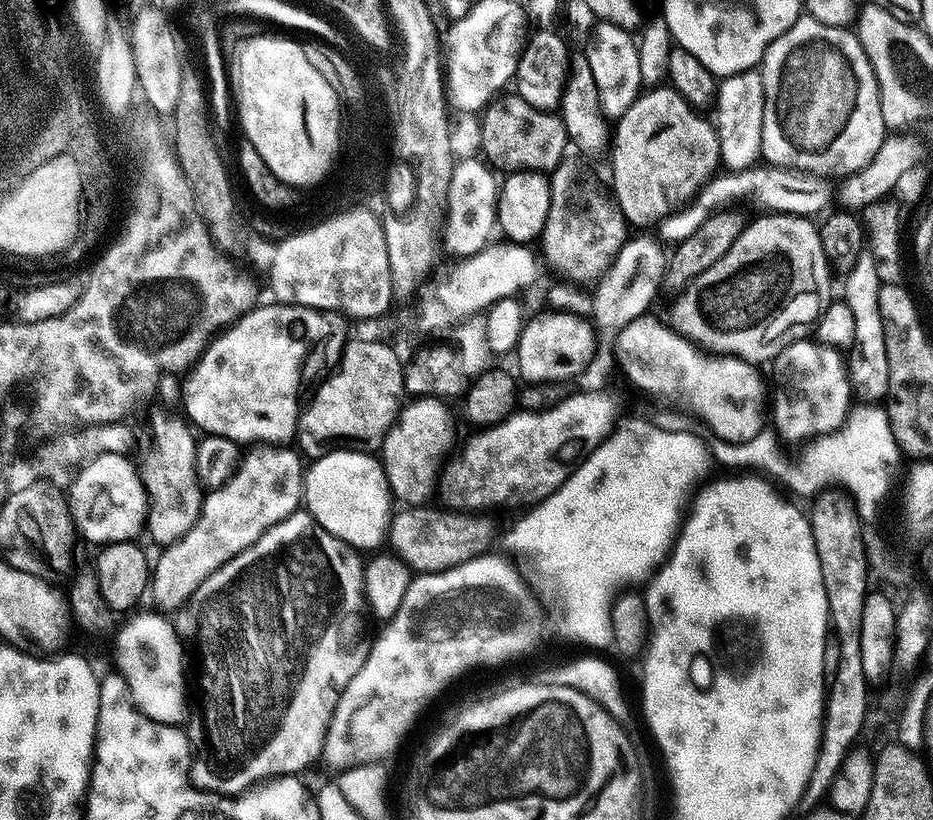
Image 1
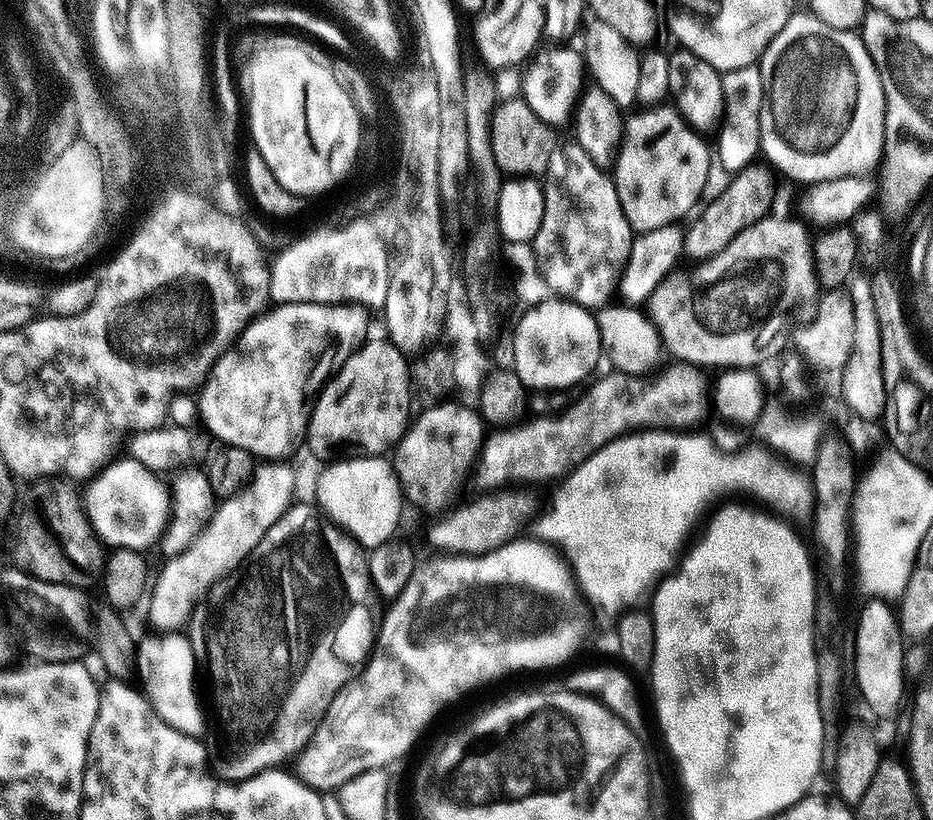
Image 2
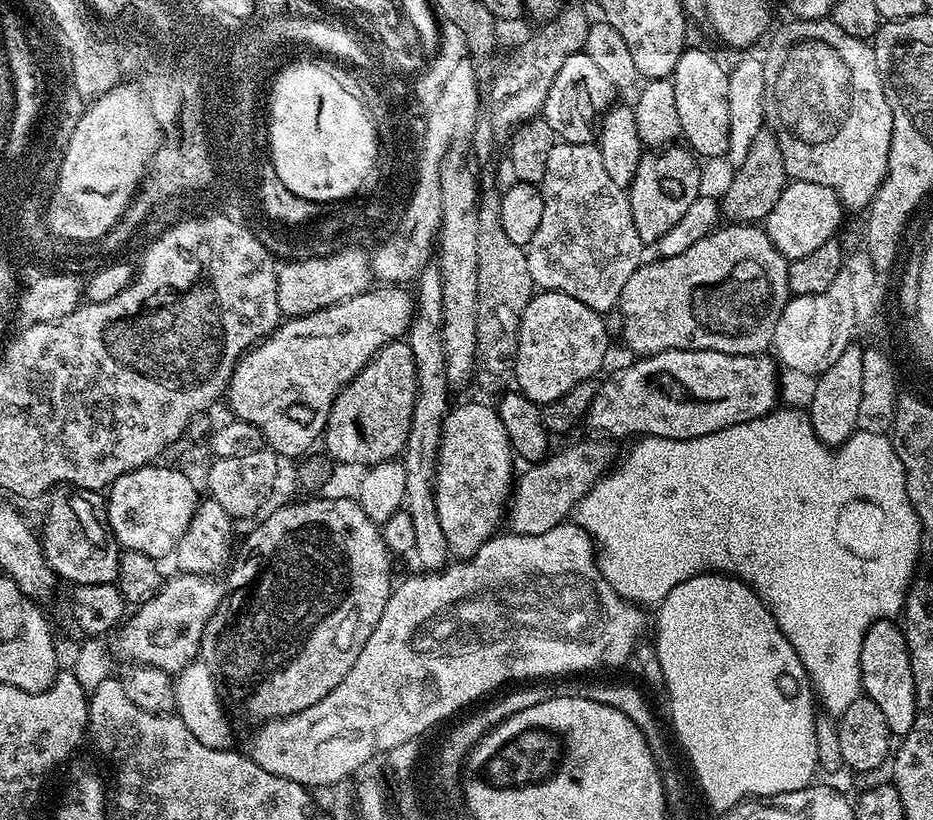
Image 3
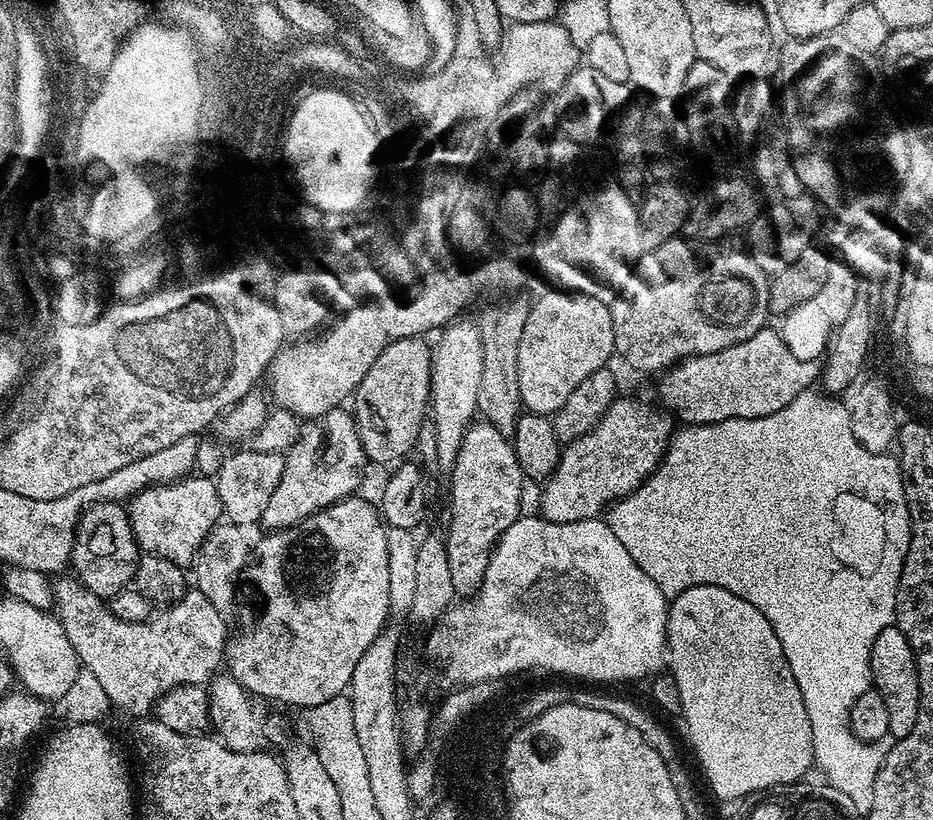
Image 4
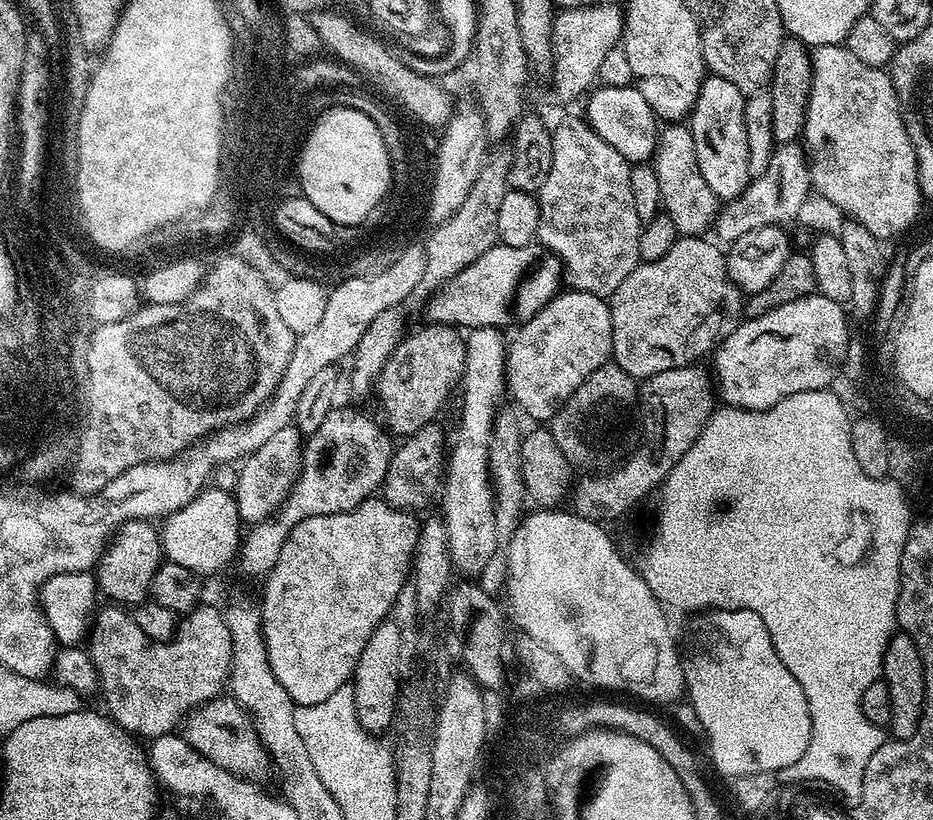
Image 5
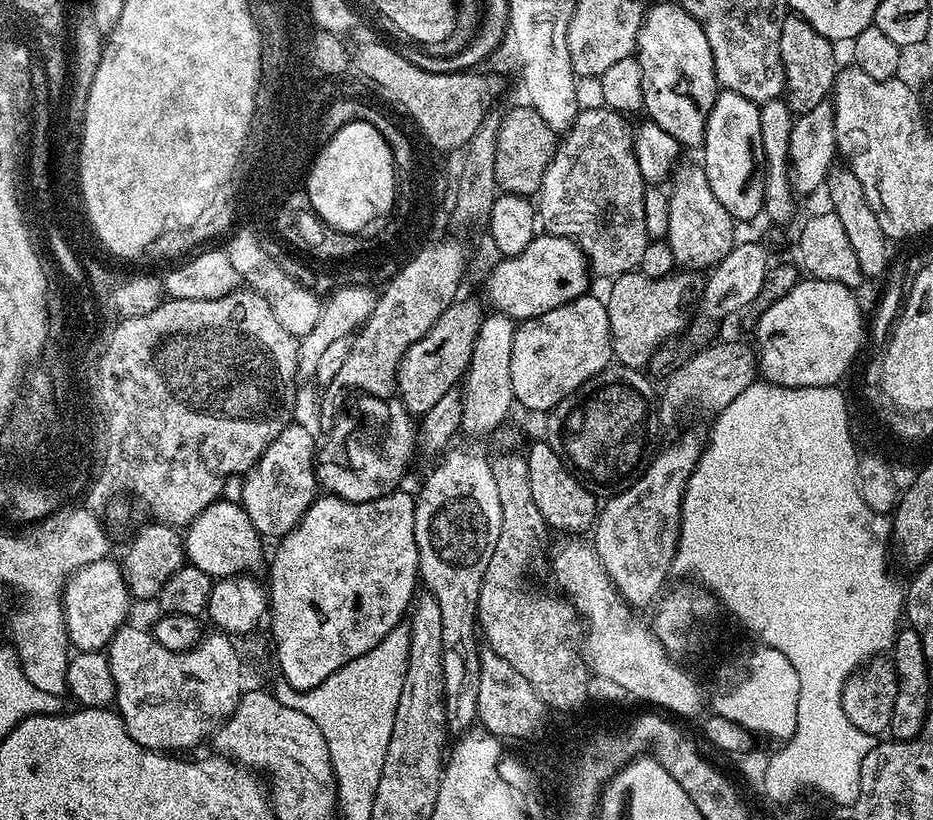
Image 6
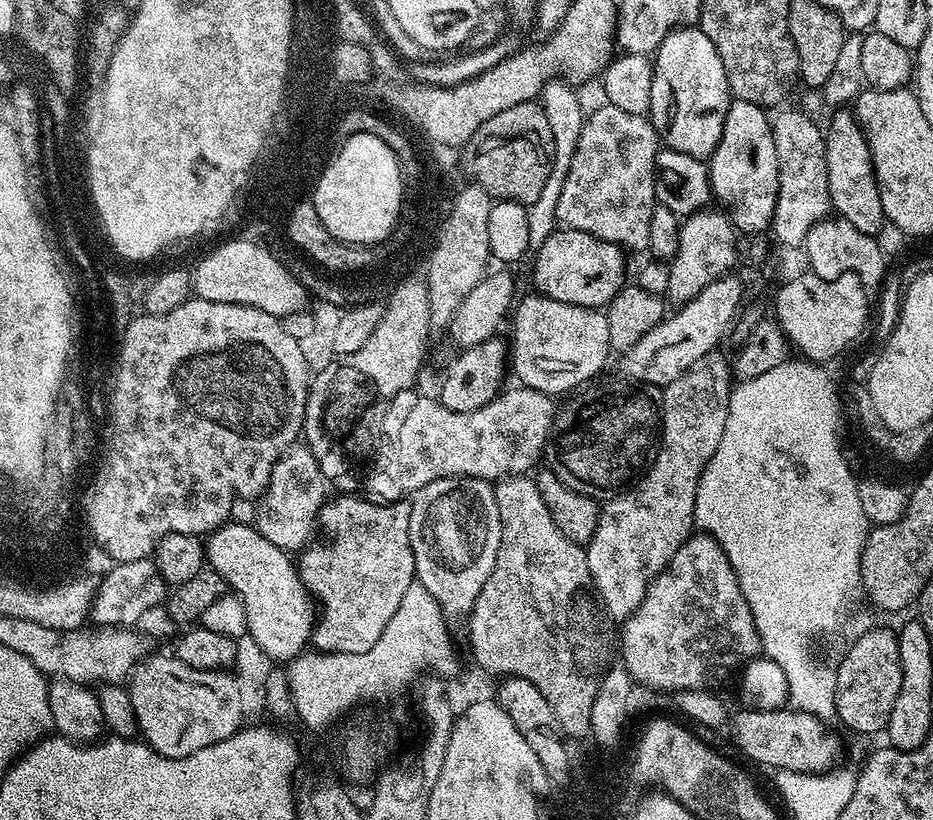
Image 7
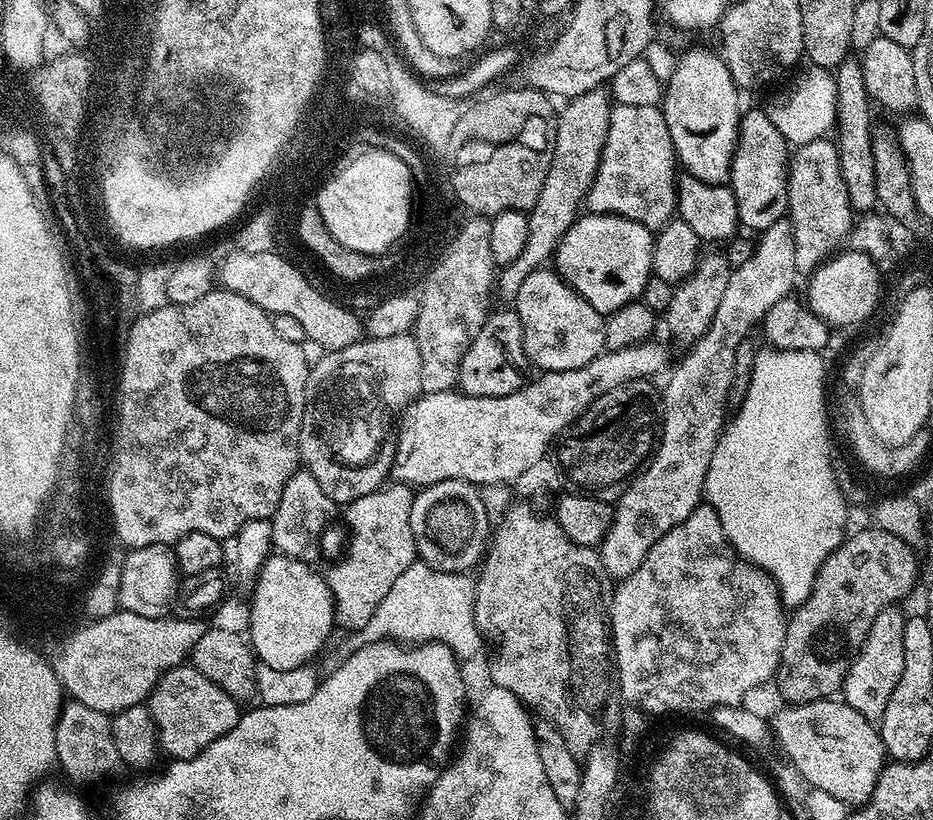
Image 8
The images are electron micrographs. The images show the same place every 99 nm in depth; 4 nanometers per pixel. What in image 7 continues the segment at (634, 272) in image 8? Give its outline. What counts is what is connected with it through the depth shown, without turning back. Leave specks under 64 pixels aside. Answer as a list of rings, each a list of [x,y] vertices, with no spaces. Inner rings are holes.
[[[561,227],[559,231],[550,233],[536,252],[536,261],[532,264],[535,291],[558,302],[603,309],[625,287],[625,249],[602,238],[594,238],[594,234],[586,234],[582,230]]]

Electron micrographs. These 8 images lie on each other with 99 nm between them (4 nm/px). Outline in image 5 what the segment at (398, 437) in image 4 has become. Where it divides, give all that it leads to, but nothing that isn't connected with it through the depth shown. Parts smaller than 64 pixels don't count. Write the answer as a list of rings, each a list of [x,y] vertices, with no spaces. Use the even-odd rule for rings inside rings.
[[[435,322],[425,325],[425,328],[417,332],[409,331],[404,336],[374,384],[375,390],[380,391],[380,404],[384,407],[384,416],[389,424],[387,427],[400,438],[412,436],[422,430],[422,426],[433,423],[440,407],[447,402],[452,387],[461,383],[464,374],[466,349],[461,329]]]

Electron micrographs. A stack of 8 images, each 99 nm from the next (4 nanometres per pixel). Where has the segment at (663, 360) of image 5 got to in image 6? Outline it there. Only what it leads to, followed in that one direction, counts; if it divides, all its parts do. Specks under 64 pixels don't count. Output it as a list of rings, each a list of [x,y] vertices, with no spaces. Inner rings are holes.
[[[677,270],[670,276],[650,278],[641,272],[623,272],[621,276],[611,281],[612,289],[606,295],[608,317],[610,318],[610,338],[612,339],[612,354],[617,365],[625,368],[643,369],[652,360],[658,349],[669,343],[671,336],[676,336],[688,324],[688,319],[694,312],[694,297],[701,291],[702,280],[695,271]]]

